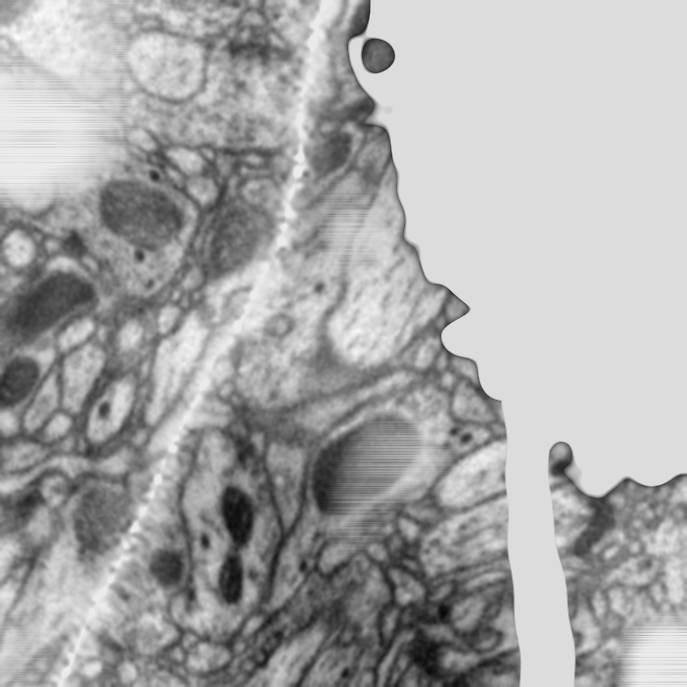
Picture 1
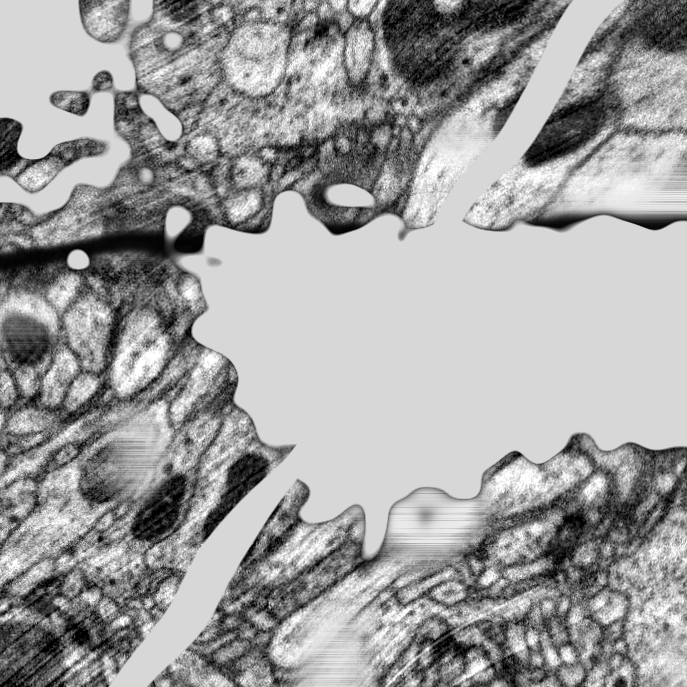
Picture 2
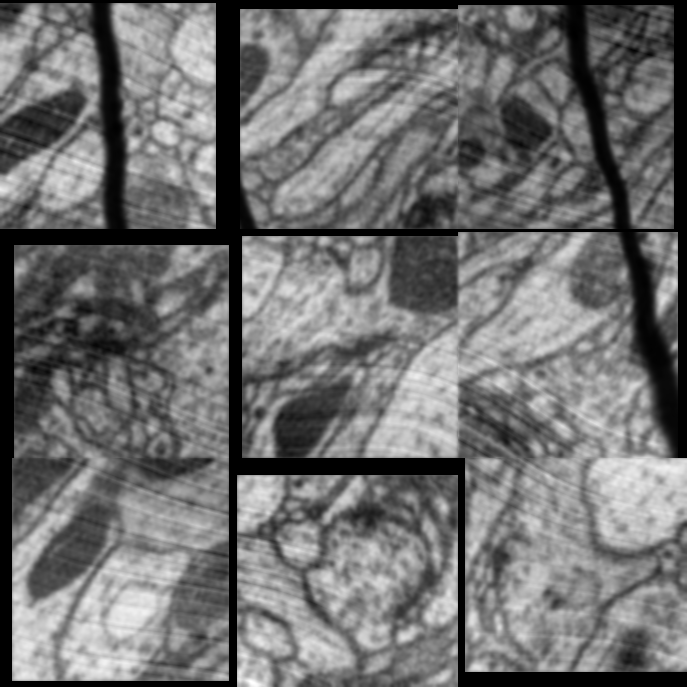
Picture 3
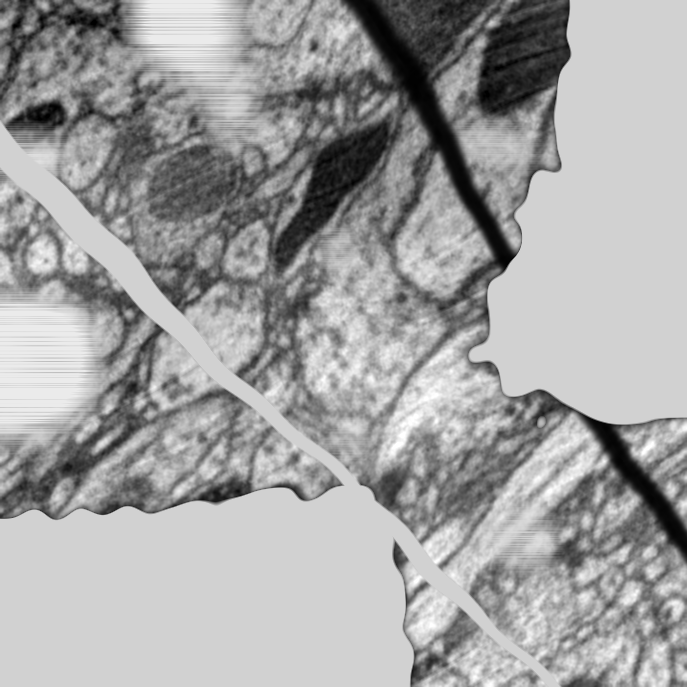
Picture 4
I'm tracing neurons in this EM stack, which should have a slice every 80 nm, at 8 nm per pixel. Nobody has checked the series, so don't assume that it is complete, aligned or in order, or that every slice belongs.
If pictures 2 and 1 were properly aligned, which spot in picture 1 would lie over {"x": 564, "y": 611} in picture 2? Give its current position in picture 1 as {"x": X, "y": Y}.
{"x": 603, "y": 582}

